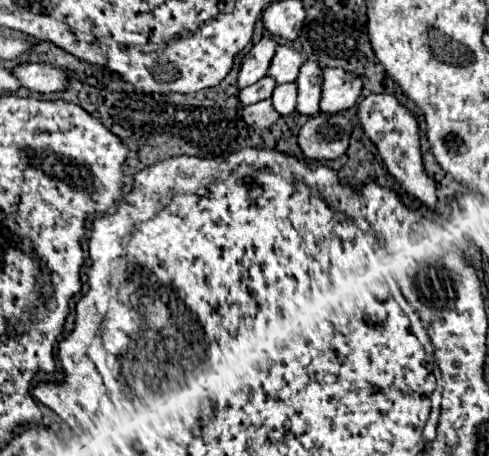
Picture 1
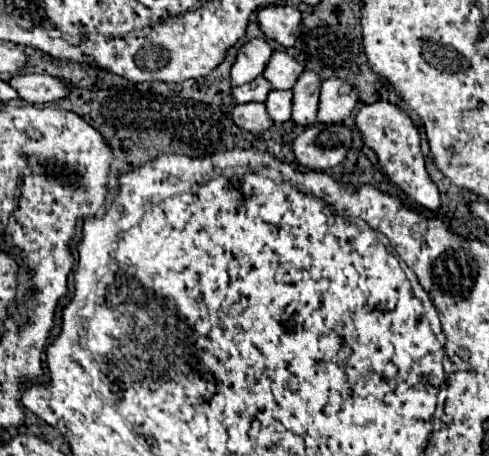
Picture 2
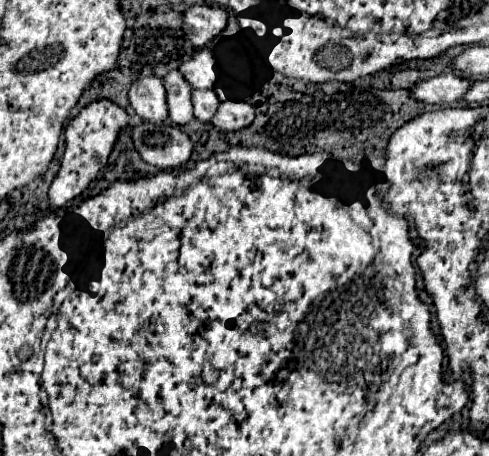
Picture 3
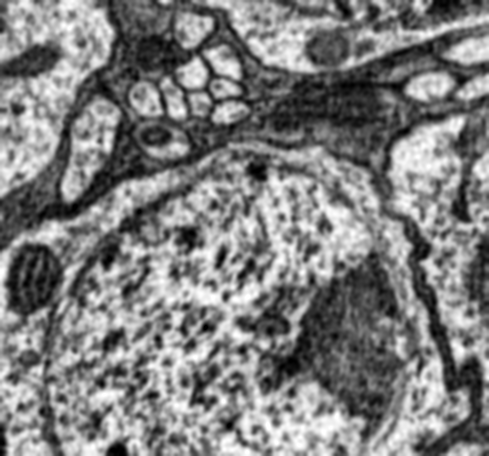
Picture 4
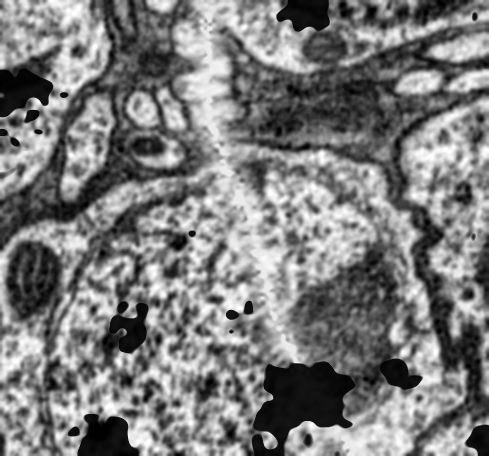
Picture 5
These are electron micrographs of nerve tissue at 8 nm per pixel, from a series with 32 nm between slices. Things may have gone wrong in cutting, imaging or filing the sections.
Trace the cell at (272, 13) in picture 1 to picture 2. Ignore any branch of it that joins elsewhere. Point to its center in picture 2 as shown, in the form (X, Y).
(284, 24)

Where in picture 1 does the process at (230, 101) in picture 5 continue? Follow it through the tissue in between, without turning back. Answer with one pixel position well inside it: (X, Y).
(259, 115)

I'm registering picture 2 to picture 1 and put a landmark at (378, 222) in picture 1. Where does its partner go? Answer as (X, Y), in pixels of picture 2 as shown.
(377, 224)

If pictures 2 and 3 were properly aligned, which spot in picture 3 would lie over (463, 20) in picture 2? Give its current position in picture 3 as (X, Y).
(25, 20)

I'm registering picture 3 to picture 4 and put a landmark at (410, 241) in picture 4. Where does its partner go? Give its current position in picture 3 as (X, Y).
(413, 238)

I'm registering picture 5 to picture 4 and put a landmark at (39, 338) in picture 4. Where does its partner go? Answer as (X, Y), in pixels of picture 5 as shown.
(42, 339)

